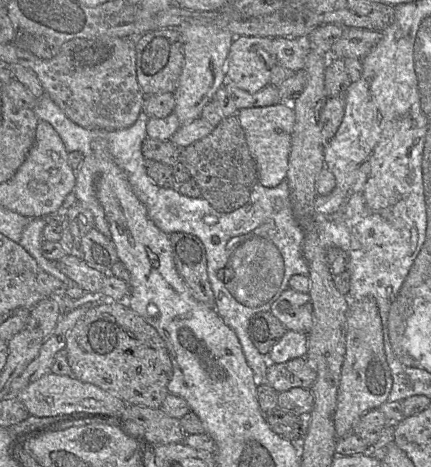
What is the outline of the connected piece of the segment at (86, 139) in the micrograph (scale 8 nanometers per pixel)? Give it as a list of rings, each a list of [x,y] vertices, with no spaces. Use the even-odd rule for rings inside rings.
[[[44,92],[37,99],[33,112],[38,120],[50,123],[61,137],[66,151],[79,151],[83,161],[76,172],[74,193],[76,200],[89,209],[94,216],[94,227],[110,238],[109,224],[102,205],[96,196],[98,165],[92,151],[92,142],[104,139],[116,164],[126,173],[129,184],[137,198],[145,205],[148,217],[166,234],[183,232],[195,235],[204,244],[207,272],[214,293],[214,309],[223,321],[235,332],[247,364],[258,382],[264,382],[269,361],[254,346],[249,337],[249,322],[258,312],[271,311],[273,303],[289,288],[293,275],[309,274],[309,267],[302,255],[304,233],[297,224],[292,211],[290,190],[286,180],[273,188],[256,183],[249,201],[230,213],[215,210],[202,198],[182,195],[176,188],[156,185],[144,166],[142,144],[147,137],[148,116],[141,111],[136,122],[120,130],[86,129],[72,120]]]

